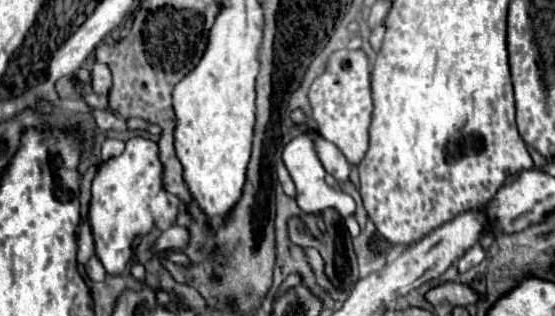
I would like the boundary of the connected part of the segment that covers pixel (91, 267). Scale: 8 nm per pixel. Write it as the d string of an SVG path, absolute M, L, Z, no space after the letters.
M96 255L92 256L86 263L85 270L93 282L101 282L106 278L106 271Z

